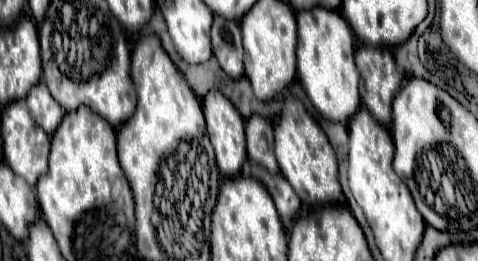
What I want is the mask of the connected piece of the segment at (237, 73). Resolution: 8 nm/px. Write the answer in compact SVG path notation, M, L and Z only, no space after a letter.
M215 16L211 26L211 42L213 54L223 72L227 72L227 76L233 80L239 80L243 76L243 46L239 24Z

